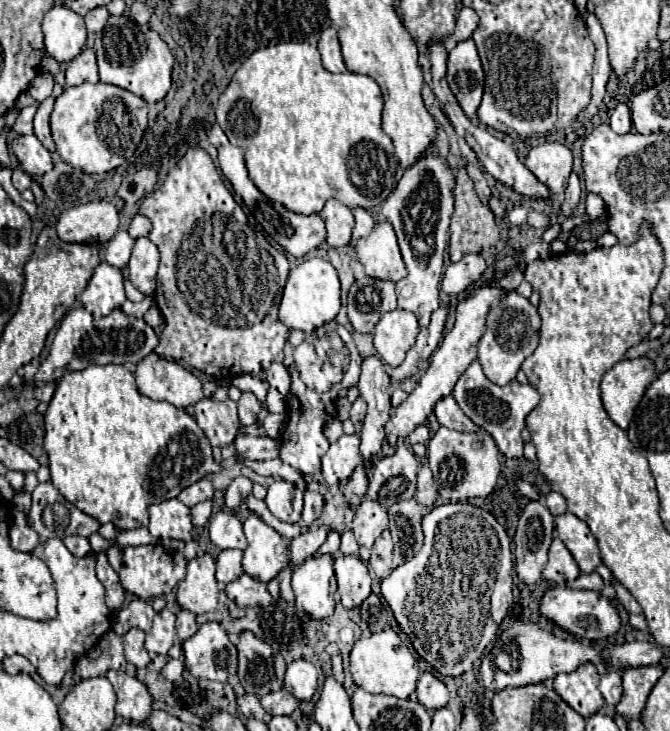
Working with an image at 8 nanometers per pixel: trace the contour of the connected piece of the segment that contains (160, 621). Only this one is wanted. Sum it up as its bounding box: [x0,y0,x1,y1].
[145,609,177,655]

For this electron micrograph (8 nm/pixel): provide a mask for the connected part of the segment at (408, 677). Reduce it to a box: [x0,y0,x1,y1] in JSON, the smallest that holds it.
[349,631,419,699]

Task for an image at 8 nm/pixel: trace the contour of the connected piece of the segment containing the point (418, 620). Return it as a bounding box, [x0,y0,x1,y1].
[381,503,513,677]

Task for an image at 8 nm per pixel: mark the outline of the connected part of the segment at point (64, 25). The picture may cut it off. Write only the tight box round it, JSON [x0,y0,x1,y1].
[43,5,87,63]

